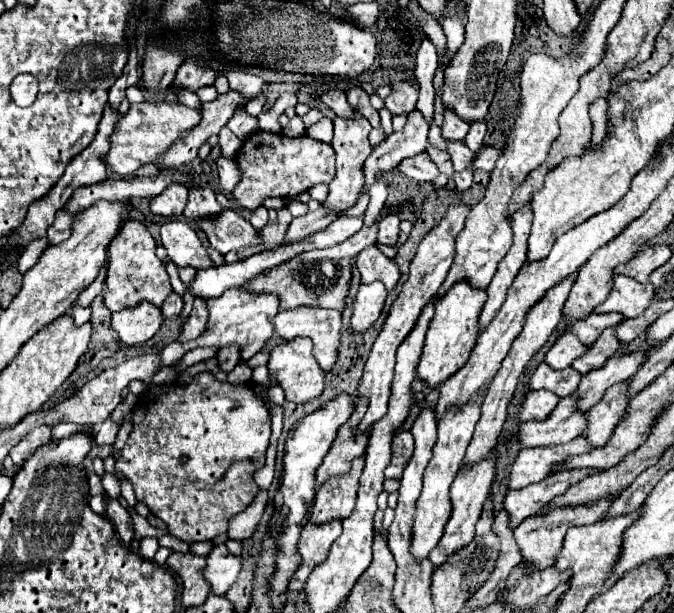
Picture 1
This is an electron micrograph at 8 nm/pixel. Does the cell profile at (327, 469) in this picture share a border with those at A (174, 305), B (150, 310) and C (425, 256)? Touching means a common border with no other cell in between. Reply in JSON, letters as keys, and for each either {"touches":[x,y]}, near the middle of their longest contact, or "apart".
{"A":"apart","B":"apart","C":{"touches":[365,413]}}

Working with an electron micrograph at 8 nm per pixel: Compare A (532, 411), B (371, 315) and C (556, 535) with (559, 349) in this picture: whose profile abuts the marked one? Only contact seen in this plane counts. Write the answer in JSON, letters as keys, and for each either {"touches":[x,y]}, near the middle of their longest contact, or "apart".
{"A":"apart","B":"apart","C":"apart"}

